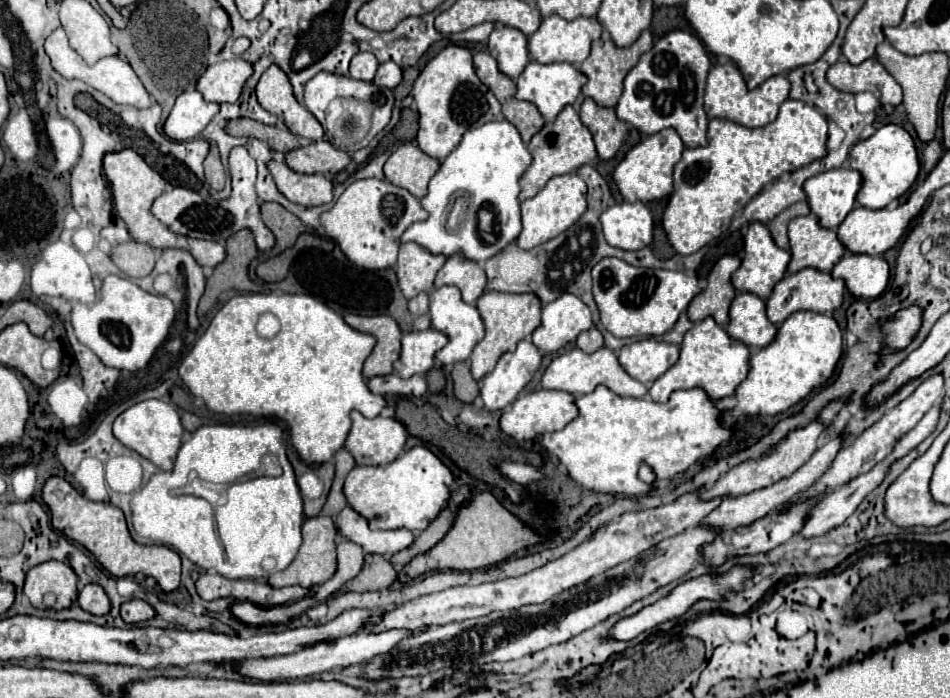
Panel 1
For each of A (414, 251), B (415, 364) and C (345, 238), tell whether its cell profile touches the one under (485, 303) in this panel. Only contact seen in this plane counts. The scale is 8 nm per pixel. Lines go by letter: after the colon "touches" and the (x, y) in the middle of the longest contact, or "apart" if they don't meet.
A: apart
B: apart
C: apart

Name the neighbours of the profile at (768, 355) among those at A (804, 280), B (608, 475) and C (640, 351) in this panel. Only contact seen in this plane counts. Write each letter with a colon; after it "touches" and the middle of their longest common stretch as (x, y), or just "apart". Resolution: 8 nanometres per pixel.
A: touches (804, 310)
B: touches (721, 423)
C: apart

